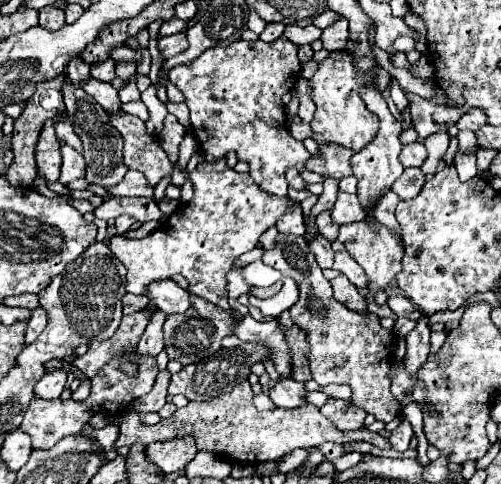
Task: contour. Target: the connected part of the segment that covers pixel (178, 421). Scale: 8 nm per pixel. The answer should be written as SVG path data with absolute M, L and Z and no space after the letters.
M249 381L235 385L235 389L227 395L217 395L209 401L191 401L185 407L177 409L171 417L161 419L157 425L143 425L137 417L137 411L127 411L121 417L119 439L115 441L115 449L123 445L143 443L145 447L155 441L167 441L179 435L193 435L199 449L209 449L217 455L227 455L237 463L261 463L261 461L277 461L283 455L299 449L299 447L317 447L325 441L333 443L353 443L367 441L379 449L391 449L387 437L379 433L371 433L367 429L355 431L339 431L333 421L321 415L319 407L305 405L297 409L273 409L273 411L257 411L253 407L253 391Z

